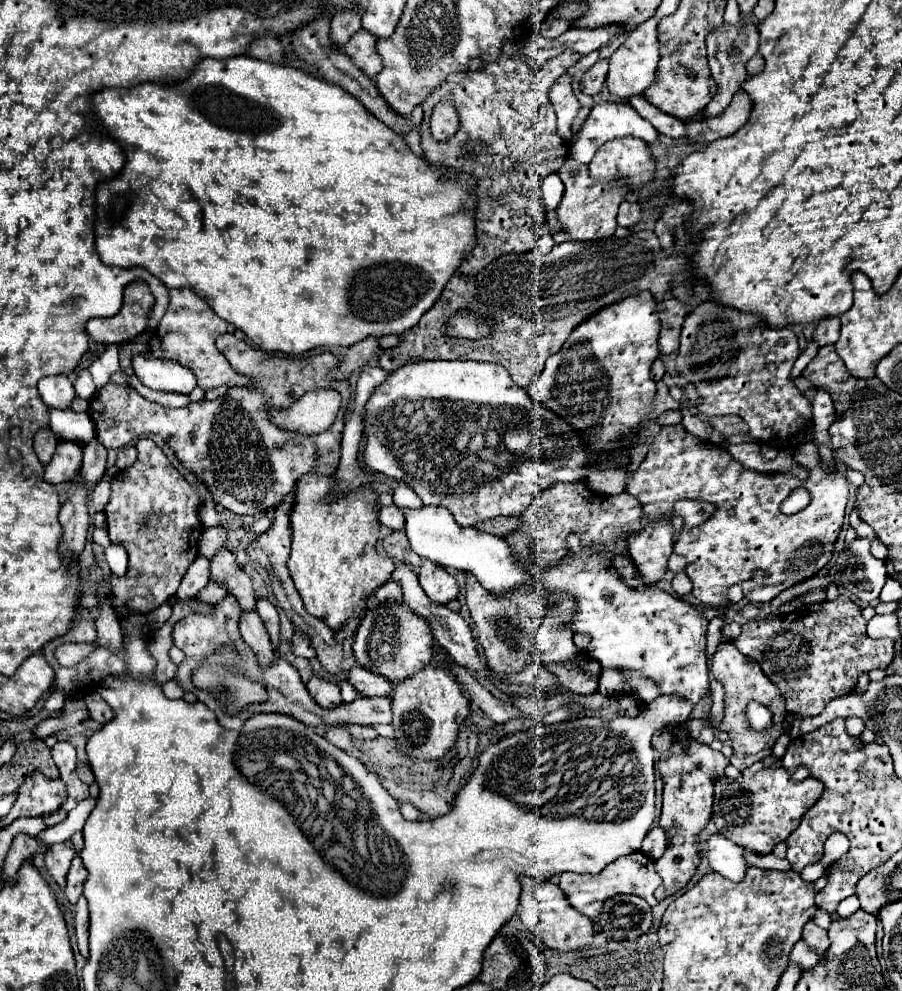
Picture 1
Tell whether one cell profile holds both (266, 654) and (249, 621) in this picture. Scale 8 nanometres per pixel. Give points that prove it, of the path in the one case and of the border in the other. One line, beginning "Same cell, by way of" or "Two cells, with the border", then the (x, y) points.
Same cell, by way of (262, 637)

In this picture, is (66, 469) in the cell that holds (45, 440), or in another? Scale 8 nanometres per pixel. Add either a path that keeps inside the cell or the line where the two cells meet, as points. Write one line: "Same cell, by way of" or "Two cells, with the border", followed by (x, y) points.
Two cells, with the border (44, 466), (48, 465), (52, 460), (52, 455), (56, 452), (56, 445), (59, 440)

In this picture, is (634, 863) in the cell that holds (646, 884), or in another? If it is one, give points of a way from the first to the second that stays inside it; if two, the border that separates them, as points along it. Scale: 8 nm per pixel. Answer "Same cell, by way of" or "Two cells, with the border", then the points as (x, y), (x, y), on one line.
Same cell, by way of (642, 881)

